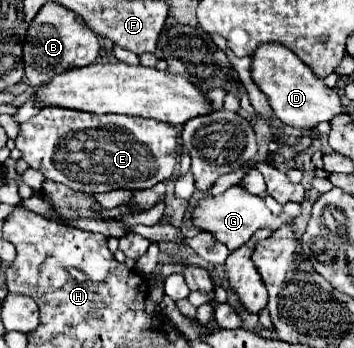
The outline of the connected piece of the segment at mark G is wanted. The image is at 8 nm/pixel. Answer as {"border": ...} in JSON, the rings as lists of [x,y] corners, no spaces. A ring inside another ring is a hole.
{"border":[[[233,186],[227,192],[223,192],[221,196],[209,196],[209,194],[201,196],[191,212],[191,222],[193,222],[193,228],[197,228],[201,232],[211,232],[219,242],[223,242],[233,252],[233,250],[241,248],[243,244],[247,244],[257,228],[269,226],[271,230],[277,230],[281,224],[292,220],[293,211],[295,211],[294,204],[286,204],[281,216],[273,216],[261,196],[253,196],[247,190],[243,190],[241,186]]]}

